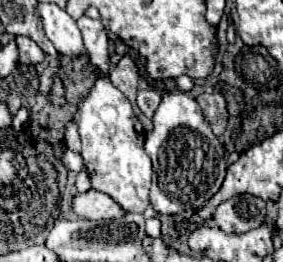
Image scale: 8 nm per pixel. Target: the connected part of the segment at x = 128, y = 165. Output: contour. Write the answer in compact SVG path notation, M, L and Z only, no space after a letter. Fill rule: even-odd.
M81 16L77 20L77 26L79 26L81 34L83 34L83 44L87 48L87 54L91 58L91 62L101 72L101 76L97 78L97 82L95 82L93 90L89 92L89 96L81 102L81 108L79 108L79 114L77 114L77 126L79 126L81 142L83 142L81 156L83 156L85 168L87 168L89 178L91 178L91 188L109 194L125 212L145 212L145 208L149 206L149 186L151 186L151 174L153 174L151 160L149 160L149 156L147 156L147 152L143 148L145 130L143 130L141 122L137 120L137 116L133 112L133 106L127 100L127 96L109 82L109 54L107 54L109 38L107 38L105 28L101 26L99 20L91 20L87 16Z

